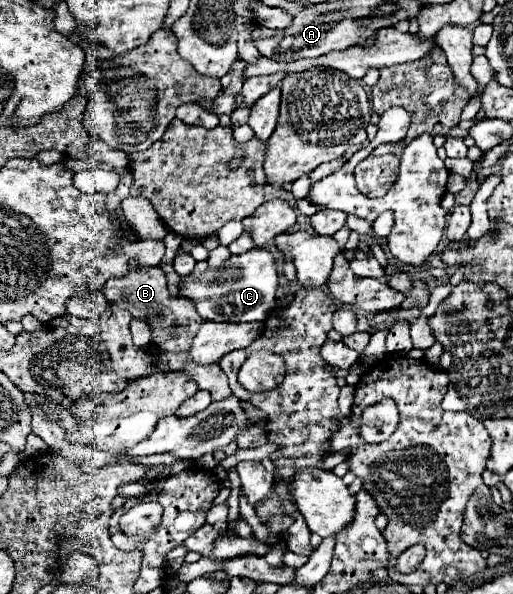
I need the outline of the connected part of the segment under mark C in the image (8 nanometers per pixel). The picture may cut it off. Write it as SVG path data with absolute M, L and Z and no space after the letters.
M251 249L243 255L231 255L223 267L207 267L207 271L193 279L181 277L177 297L187 297L195 303L197 313L203 321L215 323L243 323L243 321L265 321L269 313L277 307L275 291L277 291L277 269L275 259L265 249Z

